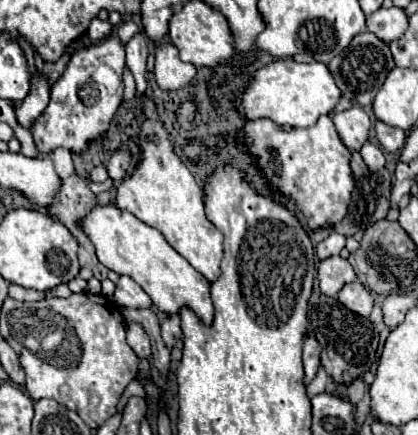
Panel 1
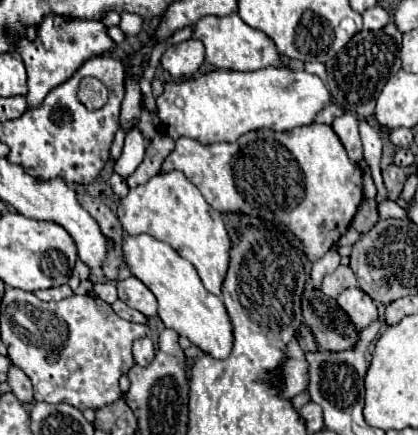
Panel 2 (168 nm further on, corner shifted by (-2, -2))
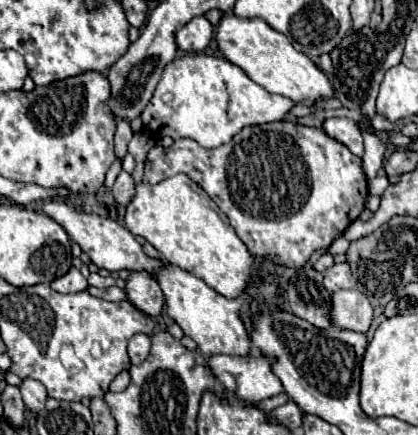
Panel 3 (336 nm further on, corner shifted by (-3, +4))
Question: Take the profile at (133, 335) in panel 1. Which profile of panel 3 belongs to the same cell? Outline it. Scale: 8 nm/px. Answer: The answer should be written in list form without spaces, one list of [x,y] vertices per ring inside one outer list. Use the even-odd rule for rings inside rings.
[[[138,333],[128,341],[128,355],[134,365],[142,363],[148,357],[148,353],[150,353],[150,337],[148,335]]]

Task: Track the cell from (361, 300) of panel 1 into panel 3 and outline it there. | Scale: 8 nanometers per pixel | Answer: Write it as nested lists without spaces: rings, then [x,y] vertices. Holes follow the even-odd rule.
[[[338,291],[332,295],[332,325],[366,333],[372,323],[372,305],[360,291]]]

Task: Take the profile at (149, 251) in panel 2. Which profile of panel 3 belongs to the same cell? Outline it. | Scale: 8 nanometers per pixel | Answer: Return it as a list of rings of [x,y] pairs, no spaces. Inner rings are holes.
[[[170,263],[158,273],[158,283],[166,299],[168,315],[182,327],[184,335],[192,337],[198,343],[198,349],[204,355],[238,355],[246,357],[250,353],[250,337],[246,333],[244,321],[240,319],[240,309],[244,307],[244,299],[226,299],[214,289],[210,289],[202,279],[192,273],[174,267]]]

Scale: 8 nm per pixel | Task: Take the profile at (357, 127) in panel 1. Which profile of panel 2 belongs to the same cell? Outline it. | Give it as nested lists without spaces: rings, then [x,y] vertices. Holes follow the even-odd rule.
[[[343,113],[341,117],[337,117],[333,121],[333,131],[337,133],[343,147],[347,149],[347,155],[353,161],[361,161],[363,159],[363,147],[361,147],[361,137],[359,137],[359,119],[357,119],[357,115]]]

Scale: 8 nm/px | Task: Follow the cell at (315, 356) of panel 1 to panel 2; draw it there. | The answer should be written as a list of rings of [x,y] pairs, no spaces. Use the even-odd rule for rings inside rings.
[[[297,339],[287,345],[287,363],[283,367],[285,391],[283,397],[291,399],[303,391],[307,391],[307,359],[305,351],[299,347]]]

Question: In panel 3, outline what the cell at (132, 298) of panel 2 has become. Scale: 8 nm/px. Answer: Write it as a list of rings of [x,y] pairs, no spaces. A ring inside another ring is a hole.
[[[132,273],[126,281],[128,299],[150,317],[158,317],[164,307],[164,295],[160,285],[146,273]]]

